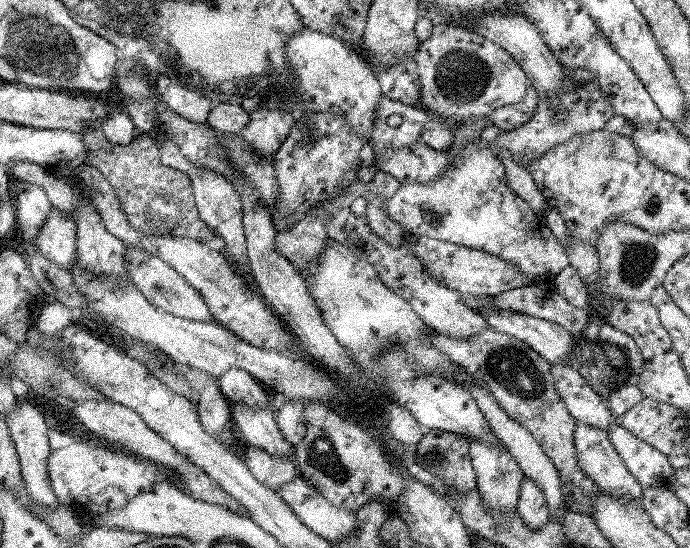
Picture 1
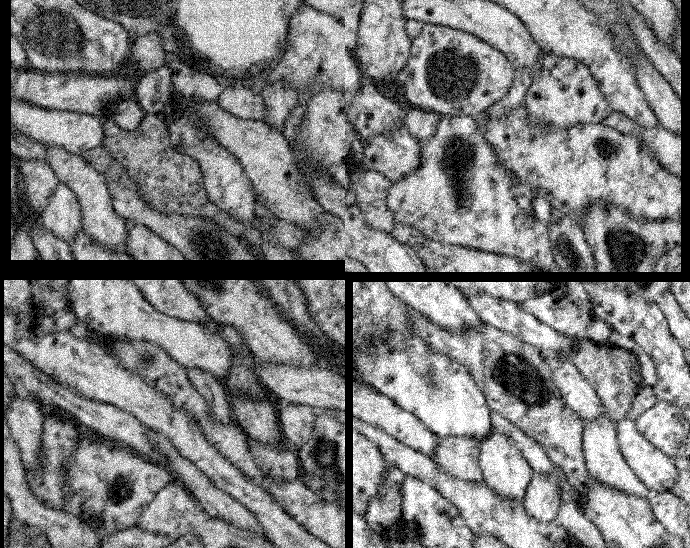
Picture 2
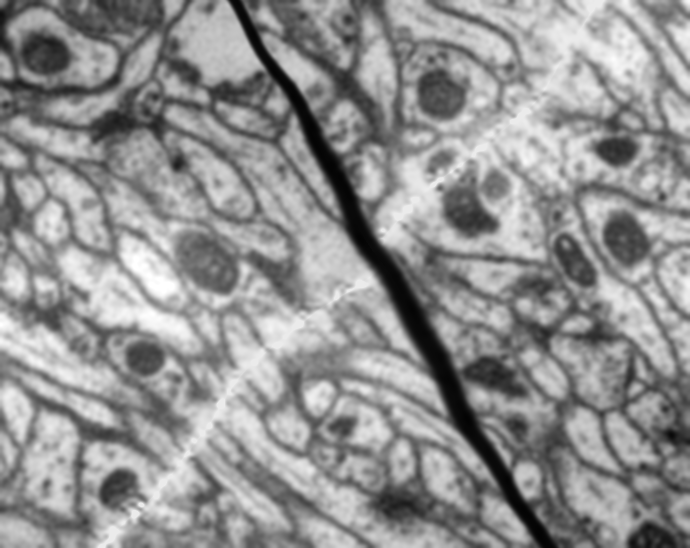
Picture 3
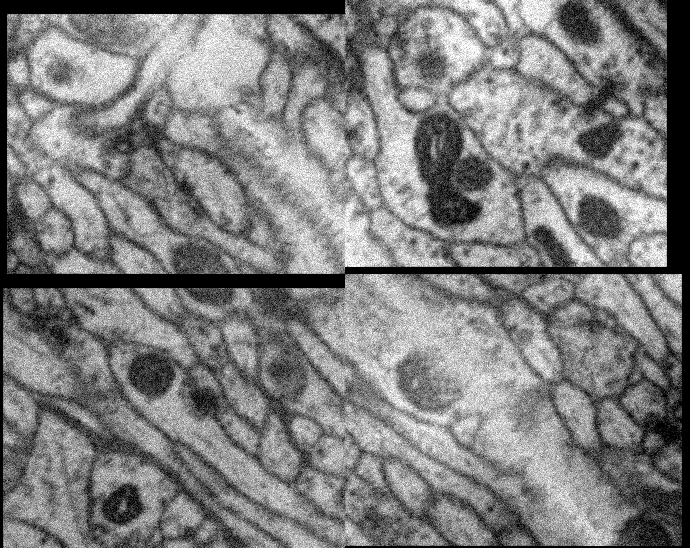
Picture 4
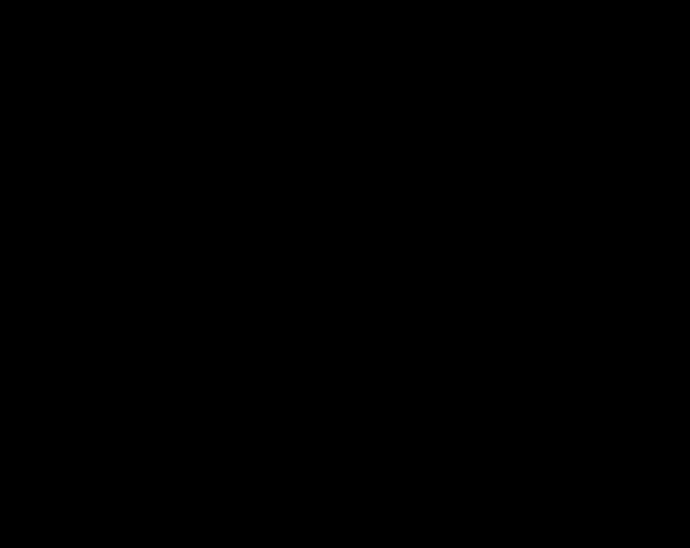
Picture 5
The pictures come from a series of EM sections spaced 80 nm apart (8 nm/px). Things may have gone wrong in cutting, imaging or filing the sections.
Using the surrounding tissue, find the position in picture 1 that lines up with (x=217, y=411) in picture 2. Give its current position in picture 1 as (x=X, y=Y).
(x=214, y=405)

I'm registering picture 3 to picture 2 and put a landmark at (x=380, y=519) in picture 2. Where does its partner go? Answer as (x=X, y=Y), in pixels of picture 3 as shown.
(x=392, y=495)

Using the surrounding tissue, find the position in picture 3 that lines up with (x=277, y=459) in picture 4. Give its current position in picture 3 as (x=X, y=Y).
(x=287, y=424)

